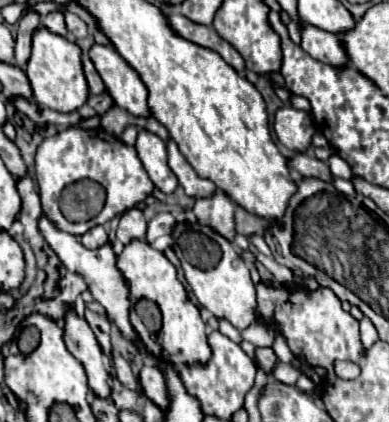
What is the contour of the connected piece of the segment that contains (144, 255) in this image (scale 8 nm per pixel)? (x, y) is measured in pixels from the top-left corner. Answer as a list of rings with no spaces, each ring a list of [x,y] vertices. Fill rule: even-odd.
[[[135,240],[125,244],[123,252],[117,256],[117,268],[127,280],[131,299],[131,308],[129,311],[130,322],[143,342],[145,348],[148,345],[148,352],[157,356],[156,348],[161,350],[161,360],[169,362],[173,366],[193,366],[193,364],[205,364],[211,358],[211,348],[207,344],[207,334],[205,334],[205,322],[199,316],[199,308],[187,298],[185,288],[177,280],[175,266],[163,256],[163,252],[153,250],[147,242]],[[141,298],[153,300],[161,314],[163,314],[163,326],[161,332],[154,337],[145,327],[135,310],[135,304]]]

